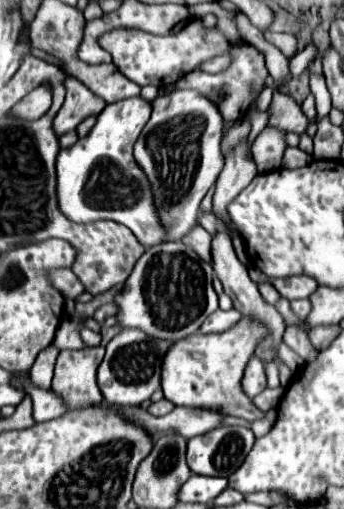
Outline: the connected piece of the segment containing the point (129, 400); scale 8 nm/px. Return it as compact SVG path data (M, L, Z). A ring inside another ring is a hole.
M123 329L107 343L107 353L97 371L99 389L107 403L117 405L141 405L161 387L161 365L165 353L175 345L175 341L155 339L141 329Z

